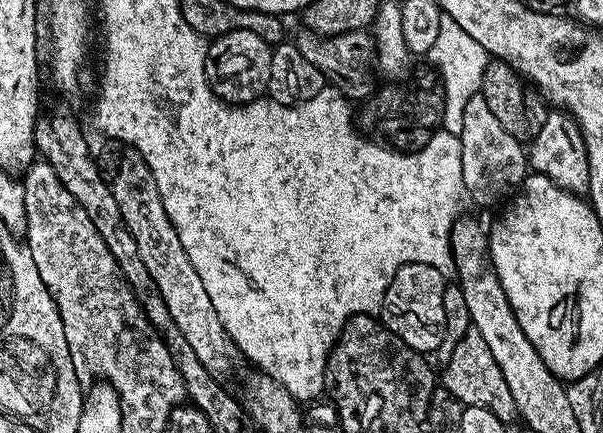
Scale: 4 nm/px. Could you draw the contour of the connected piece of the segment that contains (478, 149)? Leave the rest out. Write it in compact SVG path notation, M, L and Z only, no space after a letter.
M480 93L472 96L461 109L458 137L465 192L471 201L479 205L495 205L501 200L504 202L528 176L528 154L524 144L520 138L503 130Z

